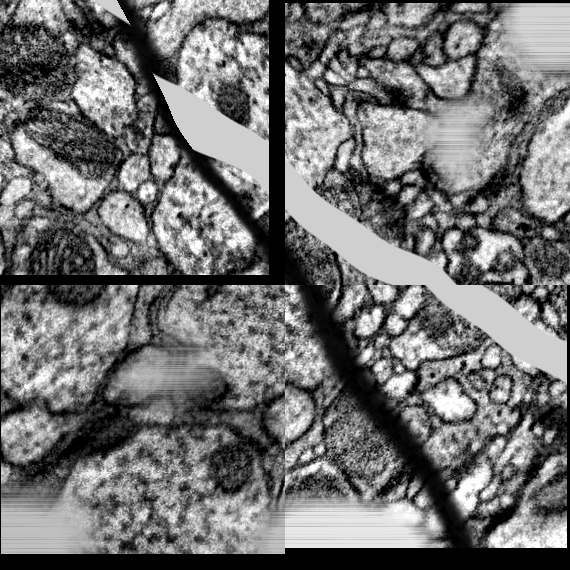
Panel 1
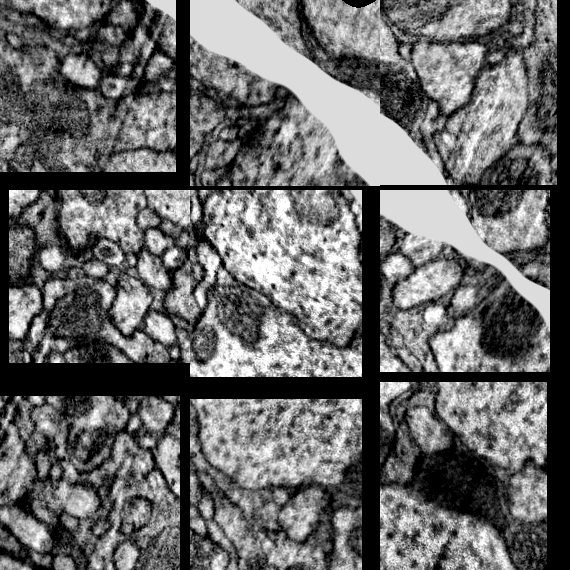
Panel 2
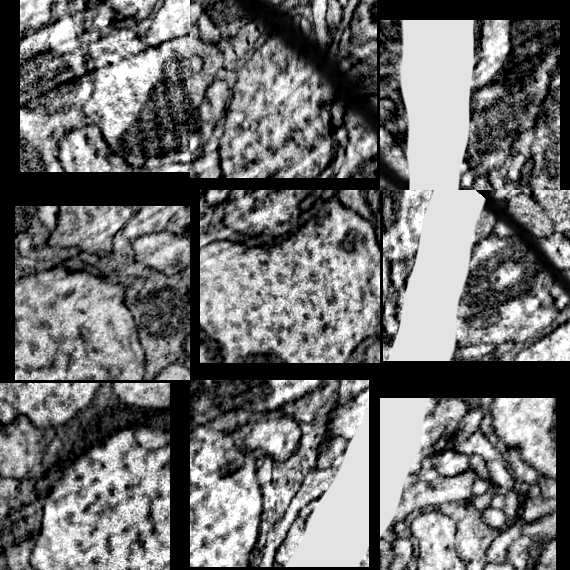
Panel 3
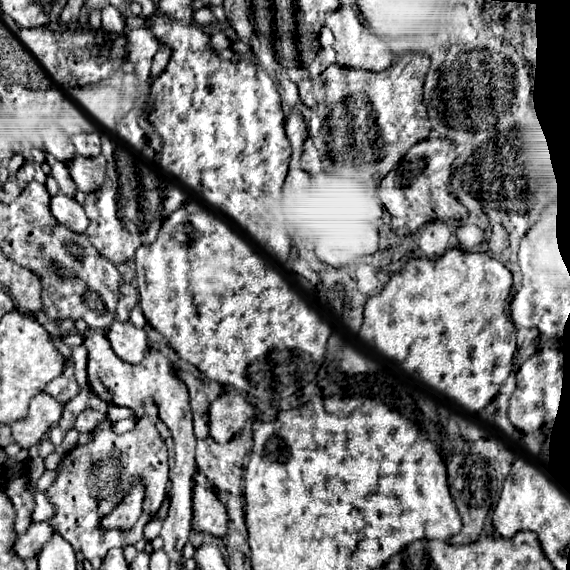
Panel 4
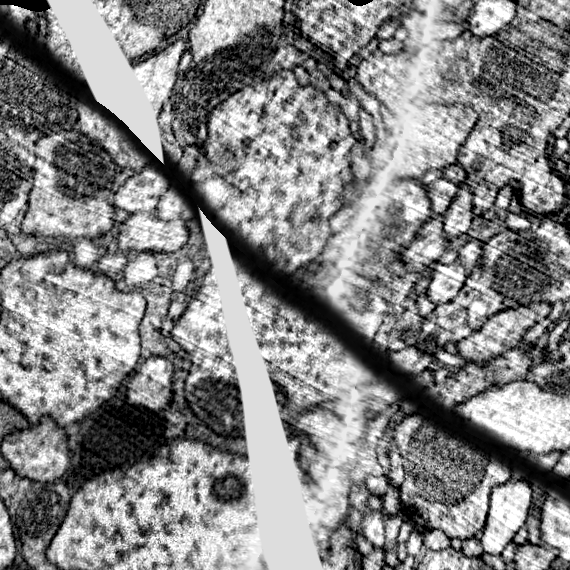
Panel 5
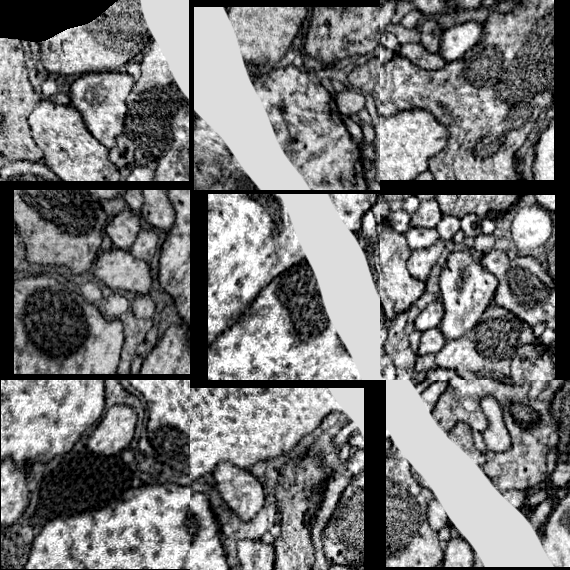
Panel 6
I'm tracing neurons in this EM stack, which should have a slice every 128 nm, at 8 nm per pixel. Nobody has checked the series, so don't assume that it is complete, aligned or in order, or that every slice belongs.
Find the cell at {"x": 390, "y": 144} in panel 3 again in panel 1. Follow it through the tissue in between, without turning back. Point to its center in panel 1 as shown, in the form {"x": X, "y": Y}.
{"x": 396, "y": 136}

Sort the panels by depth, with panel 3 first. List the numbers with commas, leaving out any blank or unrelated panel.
3, 4, 5, 2, 6, 1

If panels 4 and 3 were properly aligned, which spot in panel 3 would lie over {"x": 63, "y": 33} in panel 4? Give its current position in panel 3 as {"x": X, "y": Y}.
{"x": 367, "y": 48}

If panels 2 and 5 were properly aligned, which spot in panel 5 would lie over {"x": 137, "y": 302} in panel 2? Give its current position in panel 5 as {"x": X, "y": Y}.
{"x": 468, "y": 262}

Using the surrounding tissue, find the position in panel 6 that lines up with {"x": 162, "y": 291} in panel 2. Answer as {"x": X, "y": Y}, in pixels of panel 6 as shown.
{"x": 428, "y": 266}

